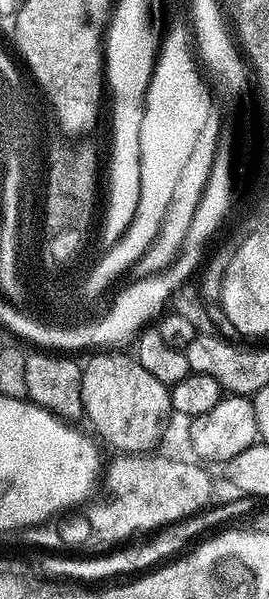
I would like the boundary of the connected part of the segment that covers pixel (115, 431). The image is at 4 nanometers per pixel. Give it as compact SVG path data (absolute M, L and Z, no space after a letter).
M95 353L88 363L82 364L81 397L86 422L95 425L95 431L119 453L151 453L156 450L167 418L172 418L171 393L168 387L147 370L141 369L138 359L127 353Z

